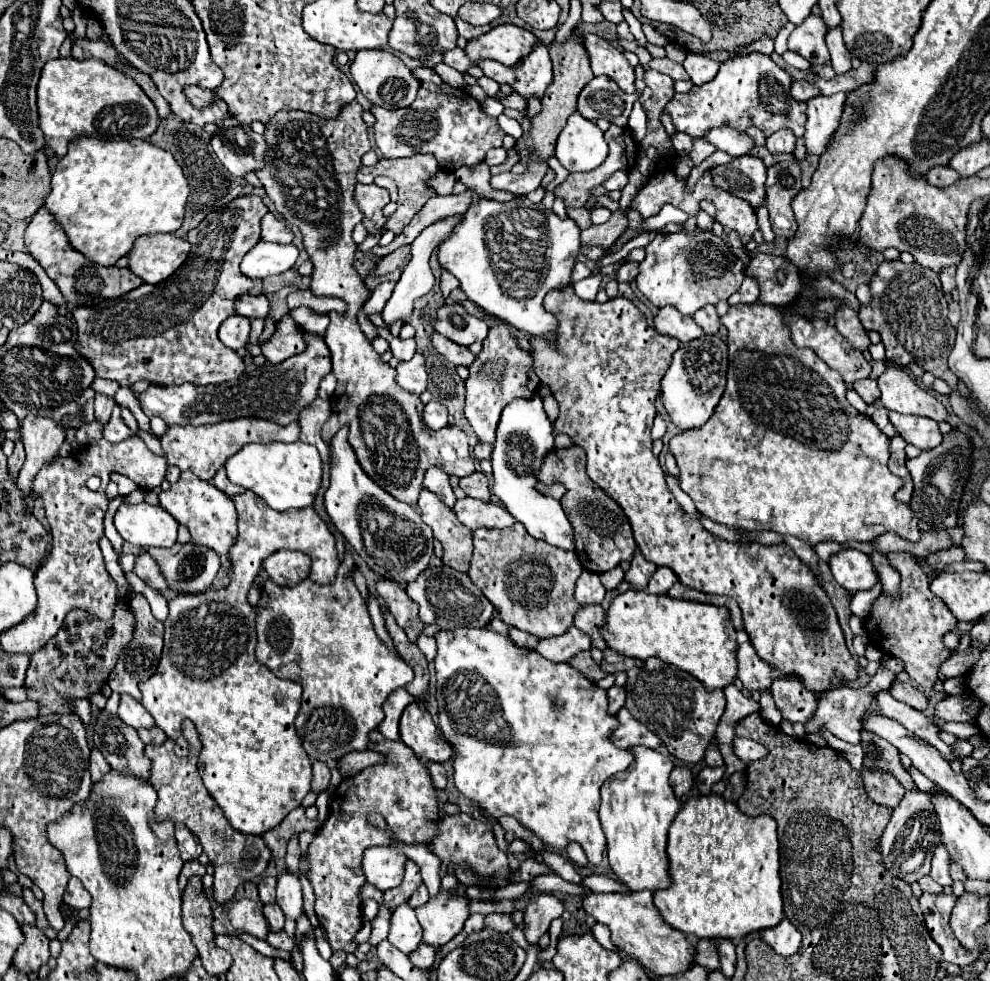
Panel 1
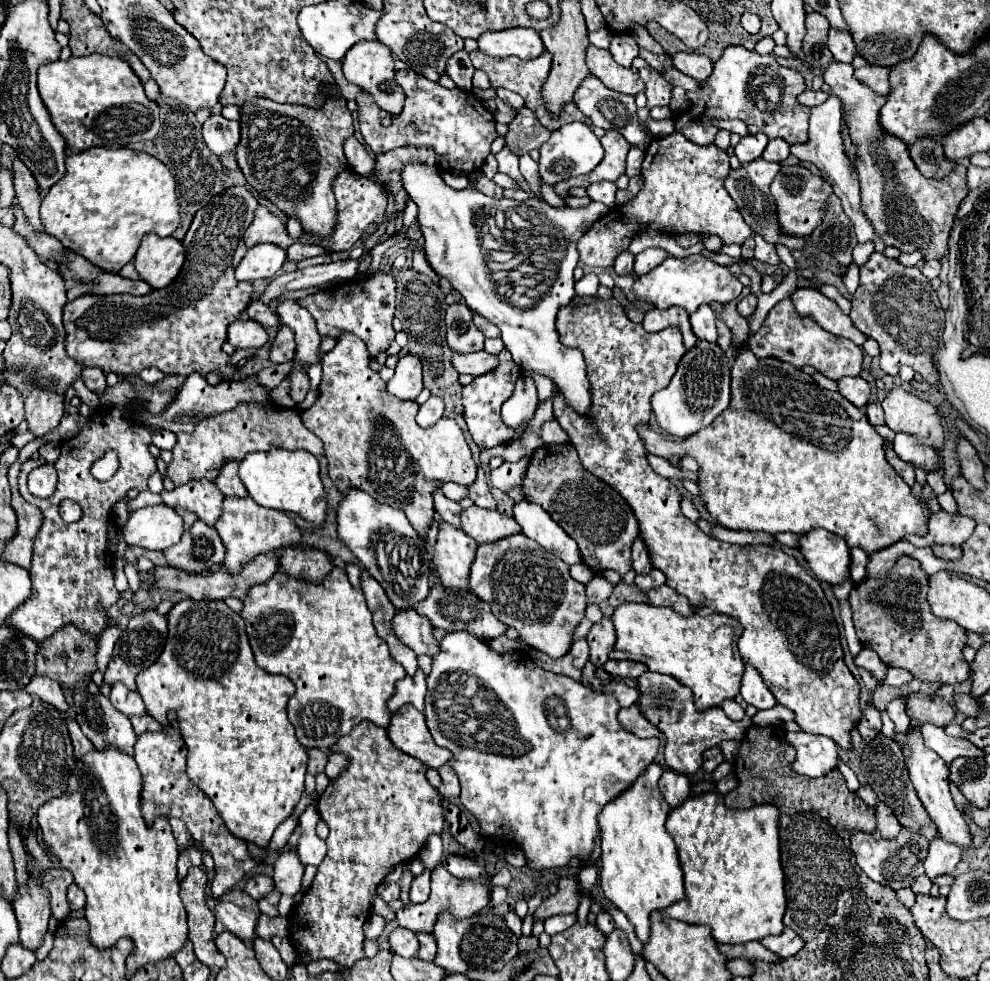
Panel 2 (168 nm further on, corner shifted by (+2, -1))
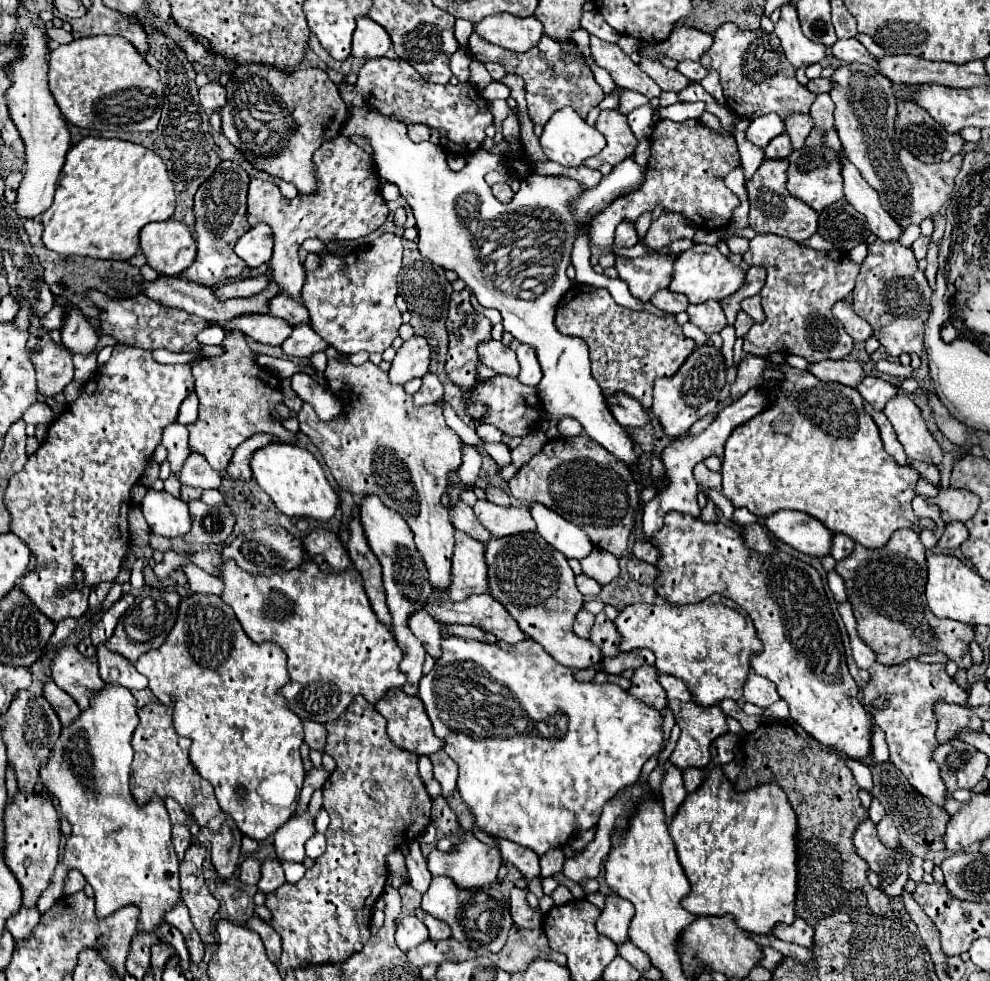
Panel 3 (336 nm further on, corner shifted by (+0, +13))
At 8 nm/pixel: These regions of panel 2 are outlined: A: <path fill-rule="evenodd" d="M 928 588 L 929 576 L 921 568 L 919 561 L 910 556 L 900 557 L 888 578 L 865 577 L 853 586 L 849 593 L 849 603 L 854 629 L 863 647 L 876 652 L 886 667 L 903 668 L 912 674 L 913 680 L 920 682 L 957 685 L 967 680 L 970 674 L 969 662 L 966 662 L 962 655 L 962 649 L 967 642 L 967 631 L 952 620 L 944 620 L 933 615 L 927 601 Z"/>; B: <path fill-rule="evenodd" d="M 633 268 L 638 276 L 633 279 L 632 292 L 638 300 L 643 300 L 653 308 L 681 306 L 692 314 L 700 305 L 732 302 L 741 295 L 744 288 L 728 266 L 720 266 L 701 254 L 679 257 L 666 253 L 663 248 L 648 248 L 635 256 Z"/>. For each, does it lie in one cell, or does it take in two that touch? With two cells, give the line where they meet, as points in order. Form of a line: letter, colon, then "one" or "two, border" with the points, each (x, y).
A: one
B: two, border (667, 253), (652, 269), (638, 276)

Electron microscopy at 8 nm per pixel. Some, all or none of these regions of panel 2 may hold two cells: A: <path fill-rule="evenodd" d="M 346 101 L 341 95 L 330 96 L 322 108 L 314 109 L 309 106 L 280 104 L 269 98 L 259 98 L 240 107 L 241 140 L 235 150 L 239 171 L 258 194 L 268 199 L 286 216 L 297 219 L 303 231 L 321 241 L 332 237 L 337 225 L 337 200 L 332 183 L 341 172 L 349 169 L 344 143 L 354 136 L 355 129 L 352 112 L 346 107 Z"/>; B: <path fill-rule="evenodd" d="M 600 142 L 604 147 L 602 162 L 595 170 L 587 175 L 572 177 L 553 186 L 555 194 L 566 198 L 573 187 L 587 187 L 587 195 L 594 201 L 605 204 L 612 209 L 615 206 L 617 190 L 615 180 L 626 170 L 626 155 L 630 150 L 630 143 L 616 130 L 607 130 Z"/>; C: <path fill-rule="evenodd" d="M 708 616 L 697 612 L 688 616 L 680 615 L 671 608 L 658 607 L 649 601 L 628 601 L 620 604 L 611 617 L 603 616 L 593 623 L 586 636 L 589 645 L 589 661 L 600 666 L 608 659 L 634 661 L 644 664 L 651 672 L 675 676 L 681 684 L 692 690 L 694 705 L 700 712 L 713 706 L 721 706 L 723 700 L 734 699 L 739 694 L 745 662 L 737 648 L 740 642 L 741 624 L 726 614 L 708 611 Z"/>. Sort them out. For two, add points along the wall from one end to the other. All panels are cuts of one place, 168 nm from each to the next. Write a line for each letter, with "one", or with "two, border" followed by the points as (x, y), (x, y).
A: one
B: two, border (614, 182), (598, 180), (586, 186)
C: two, border (611, 617), (615, 636), (614, 643), (608, 653), (609, 658)

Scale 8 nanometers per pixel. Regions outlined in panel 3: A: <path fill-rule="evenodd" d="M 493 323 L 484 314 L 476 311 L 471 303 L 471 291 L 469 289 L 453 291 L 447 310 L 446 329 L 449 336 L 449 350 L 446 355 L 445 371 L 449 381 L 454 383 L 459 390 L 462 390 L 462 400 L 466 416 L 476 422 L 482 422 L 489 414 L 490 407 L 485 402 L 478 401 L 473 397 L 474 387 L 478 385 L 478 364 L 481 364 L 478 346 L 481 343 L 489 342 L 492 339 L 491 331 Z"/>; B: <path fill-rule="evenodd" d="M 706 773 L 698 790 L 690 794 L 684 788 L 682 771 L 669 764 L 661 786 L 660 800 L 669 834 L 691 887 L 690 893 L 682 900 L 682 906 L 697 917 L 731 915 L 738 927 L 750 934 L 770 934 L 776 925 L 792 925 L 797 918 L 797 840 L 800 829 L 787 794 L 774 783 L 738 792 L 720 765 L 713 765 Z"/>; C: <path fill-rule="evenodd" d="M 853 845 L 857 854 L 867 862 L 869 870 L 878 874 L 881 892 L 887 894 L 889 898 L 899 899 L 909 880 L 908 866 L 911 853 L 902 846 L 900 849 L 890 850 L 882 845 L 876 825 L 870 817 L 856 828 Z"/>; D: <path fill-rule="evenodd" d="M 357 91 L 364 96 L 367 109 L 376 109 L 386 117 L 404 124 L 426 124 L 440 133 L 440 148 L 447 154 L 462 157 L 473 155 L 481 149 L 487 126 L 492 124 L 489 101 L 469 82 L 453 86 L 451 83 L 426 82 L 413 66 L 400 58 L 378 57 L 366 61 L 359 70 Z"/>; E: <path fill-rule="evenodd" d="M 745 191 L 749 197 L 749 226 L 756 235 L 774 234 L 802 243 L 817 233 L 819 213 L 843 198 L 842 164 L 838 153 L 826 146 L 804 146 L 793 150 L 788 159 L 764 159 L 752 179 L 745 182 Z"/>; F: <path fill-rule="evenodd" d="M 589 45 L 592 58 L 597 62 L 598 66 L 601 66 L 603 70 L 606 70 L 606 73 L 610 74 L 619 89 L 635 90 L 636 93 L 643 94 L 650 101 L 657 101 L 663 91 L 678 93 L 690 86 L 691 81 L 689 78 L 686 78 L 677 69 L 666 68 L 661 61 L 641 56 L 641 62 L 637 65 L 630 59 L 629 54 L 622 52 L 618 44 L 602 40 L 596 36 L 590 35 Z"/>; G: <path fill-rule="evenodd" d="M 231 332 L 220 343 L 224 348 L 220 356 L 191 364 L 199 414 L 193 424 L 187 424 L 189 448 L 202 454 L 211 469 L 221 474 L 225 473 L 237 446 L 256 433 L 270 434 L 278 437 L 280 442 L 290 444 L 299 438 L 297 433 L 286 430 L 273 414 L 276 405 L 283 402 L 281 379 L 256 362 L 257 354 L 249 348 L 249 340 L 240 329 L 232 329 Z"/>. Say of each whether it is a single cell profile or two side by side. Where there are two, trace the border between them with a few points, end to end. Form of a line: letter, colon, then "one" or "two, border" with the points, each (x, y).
A: one
B: two, border (687, 793), (672, 819), (668, 822)
C: one
D: one
E: two, border (788, 159), (786, 188), (818, 213)
F: two, border (639, 65), (638, 67), (663, 90)
G: one

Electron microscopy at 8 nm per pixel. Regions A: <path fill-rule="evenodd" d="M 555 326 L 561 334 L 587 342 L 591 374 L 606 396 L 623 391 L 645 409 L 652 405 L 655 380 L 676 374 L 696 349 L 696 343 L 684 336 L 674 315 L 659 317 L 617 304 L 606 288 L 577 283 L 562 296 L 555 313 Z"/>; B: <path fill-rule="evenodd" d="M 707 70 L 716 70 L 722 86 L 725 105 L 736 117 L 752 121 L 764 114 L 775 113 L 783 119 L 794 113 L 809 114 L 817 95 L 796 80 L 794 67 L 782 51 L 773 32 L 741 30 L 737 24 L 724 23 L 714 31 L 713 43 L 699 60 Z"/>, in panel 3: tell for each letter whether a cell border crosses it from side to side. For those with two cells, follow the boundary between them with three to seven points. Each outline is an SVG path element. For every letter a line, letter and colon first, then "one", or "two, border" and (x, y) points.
A: one
B: one

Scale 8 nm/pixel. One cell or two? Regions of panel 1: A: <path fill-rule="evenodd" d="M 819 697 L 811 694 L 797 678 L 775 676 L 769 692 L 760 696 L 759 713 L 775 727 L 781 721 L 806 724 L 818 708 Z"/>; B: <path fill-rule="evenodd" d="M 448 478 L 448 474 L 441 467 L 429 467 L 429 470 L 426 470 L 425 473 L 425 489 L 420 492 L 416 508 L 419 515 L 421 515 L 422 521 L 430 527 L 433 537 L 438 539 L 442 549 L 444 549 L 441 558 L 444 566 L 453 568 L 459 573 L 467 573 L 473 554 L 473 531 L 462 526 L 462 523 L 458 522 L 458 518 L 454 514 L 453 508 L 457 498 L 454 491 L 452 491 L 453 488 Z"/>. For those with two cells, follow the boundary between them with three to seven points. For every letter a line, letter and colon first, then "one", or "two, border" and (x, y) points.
A: two, border (770, 692), (774, 705), (782, 719)
B: two, border (425, 488), (431, 490), (445, 504), (452, 508)

